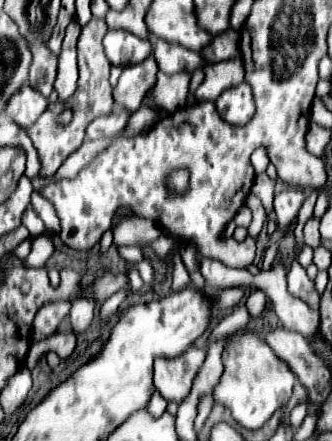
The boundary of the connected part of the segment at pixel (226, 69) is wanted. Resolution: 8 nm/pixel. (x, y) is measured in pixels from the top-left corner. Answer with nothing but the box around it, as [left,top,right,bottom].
[195,56,245,102]

